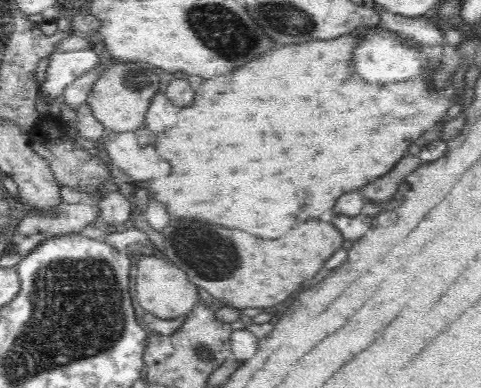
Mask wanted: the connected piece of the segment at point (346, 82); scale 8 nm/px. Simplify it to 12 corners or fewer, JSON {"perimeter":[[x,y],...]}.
{"perimeter":[[352,34],[204,81],[146,181],[264,239],[382,177],[456,103],[368,85]]}

